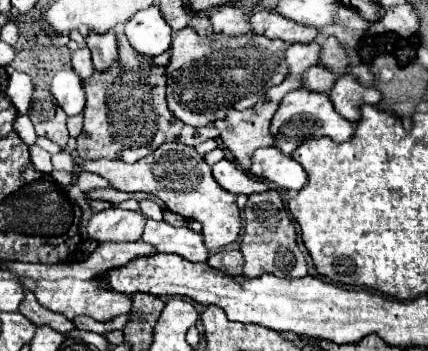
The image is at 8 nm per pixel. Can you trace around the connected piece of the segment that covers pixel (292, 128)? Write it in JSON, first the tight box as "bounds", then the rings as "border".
{"bounds":[272,87,354,155],"border":[[[304,87],[288,93],[280,109],[276,111],[272,119],[272,135],[276,137],[274,145],[284,151],[284,155],[290,155],[296,147],[300,147],[304,141],[312,137],[330,137],[334,141],[348,141],[354,135],[354,123],[348,123],[336,109],[332,107],[332,99],[328,99],[328,93],[318,93],[318,91],[304,91]]]}

